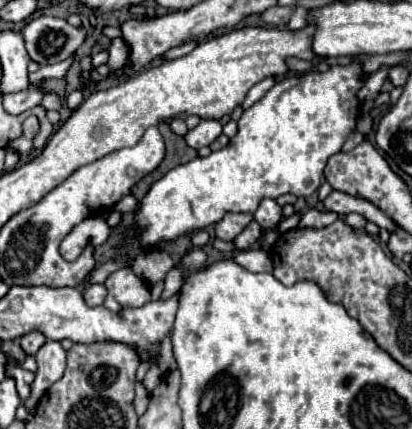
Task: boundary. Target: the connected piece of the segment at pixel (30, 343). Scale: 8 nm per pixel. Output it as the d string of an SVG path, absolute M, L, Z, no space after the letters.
M31 331L21 339L21 347L25 349L27 355L35 355L39 351L39 347L45 343L45 335L41 331Z

